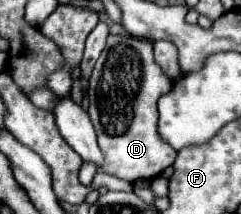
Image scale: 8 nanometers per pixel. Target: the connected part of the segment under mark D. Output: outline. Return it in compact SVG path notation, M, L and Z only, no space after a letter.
M109 36L107 38L107 46L95 64L89 90L87 90L89 116L97 132L99 148L103 150L103 156L105 156L105 162L101 166L103 172L133 184L135 180L157 178L165 168L169 168L175 162L175 156L177 156L175 150L171 150L171 146L165 146L165 142L157 134L157 100L163 94L167 94L171 86L173 86L173 80L167 78L167 74L161 70L161 66L153 58L151 42L133 38L133 36Z

